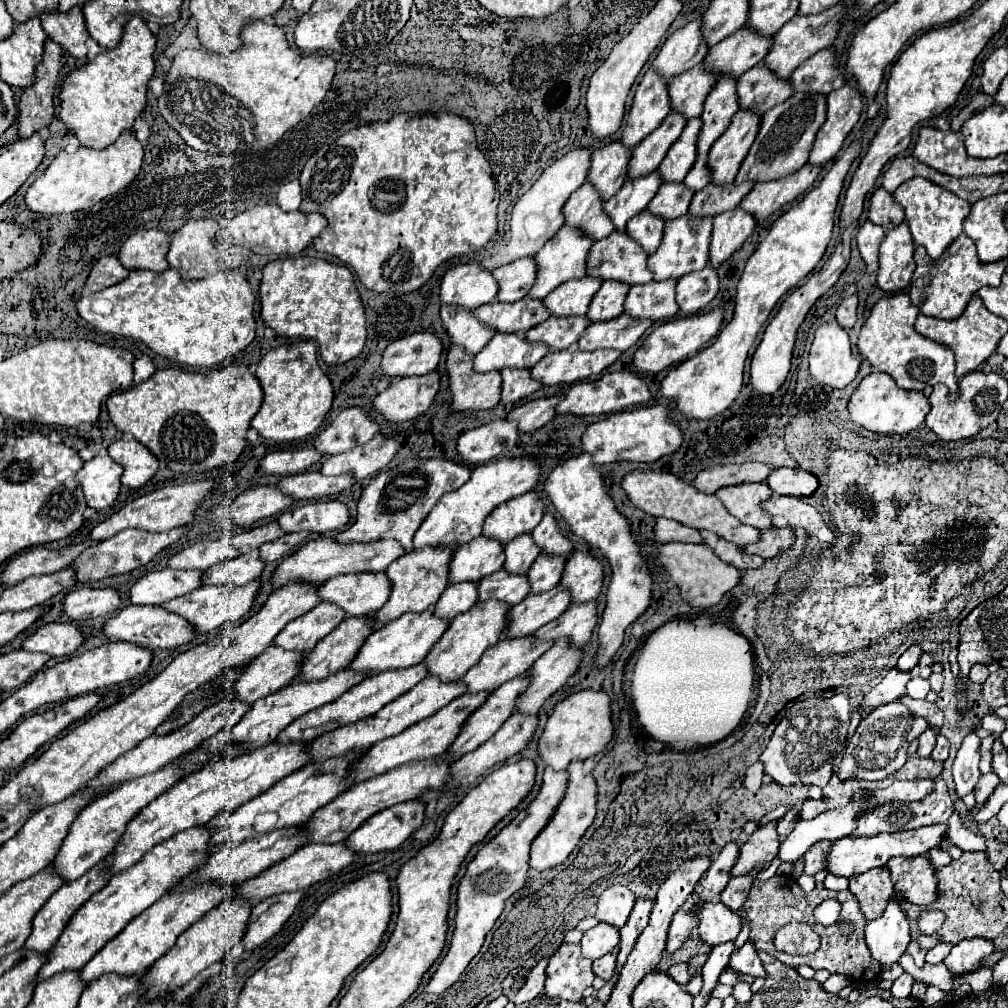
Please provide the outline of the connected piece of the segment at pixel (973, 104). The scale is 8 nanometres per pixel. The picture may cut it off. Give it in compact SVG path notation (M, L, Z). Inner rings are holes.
M978 92L978 94L970 100L970 104L952 120L952 132L960 132L962 124L964 124L970 116L978 114L980 110L984 110L984 108L988 108L988 106L992 106L992 104L994 104L994 98L990 98L990 96L984 94L984 92Z

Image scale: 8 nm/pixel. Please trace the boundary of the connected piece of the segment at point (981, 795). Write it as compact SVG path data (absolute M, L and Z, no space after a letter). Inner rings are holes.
M994 772L980 776L974 794L976 794L976 802L986 802L986 796L990 796L990 792L994 792L994 786L998 786L998 776Z

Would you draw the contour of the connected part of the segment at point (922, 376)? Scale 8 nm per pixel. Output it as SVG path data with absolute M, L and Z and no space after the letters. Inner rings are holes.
M908 294L880 298L860 330L858 350L872 364L874 370L890 374L904 390L918 390L928 396L932 392L932 386L942 382L948 386L950 396L956 396L958 378L954 376L954 352L948 350L944 344L938 344L914 330L918 314L920 310L912 304Z

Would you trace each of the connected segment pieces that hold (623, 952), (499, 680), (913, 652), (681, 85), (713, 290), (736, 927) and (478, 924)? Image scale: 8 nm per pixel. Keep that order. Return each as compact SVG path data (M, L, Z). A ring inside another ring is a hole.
M638 898L636 906L626 922L624 928L620 928L620 952L618 952L618 970L624 966L628 954L630 954L630 946L634 946L634 938L638 938L638 934L646 928L650 910L652 910L652 900L648 898Z
M530 636L530 638L502 638L498 644L490 646L484 652L480 662L474 668L470 668L462 680L468 684L468 692L480 692L480 690L490 690L492 692L498 686L502 686L504 682L524 674L540 658L540 654L544 654L546 650L552 648L552 644L554 644L552 640L540 642L536 636Z
M910 646L898 660L898 668L900 670L912 670L916 664L918 664L918 658L922 654L922 648L920 646Z
M700 62L694 68L674 76L670 80L670 98L672 110L682 112L686 118L696 118L702 114L708 92L716 84L718 76Z
M706 266L704 270L698 270L694 274L690 272L690 274L682 276L676 286L676 300L678 300L682 314L686 314L686 316L696 314L708 302L714 300L718 290L720 290L718 274L710 266Z
M714 900L702 908L698 934L702 942L706 942L708 946L730 942L738 936L740 930L742 930L742 918L722 902Z
M548 766L544 770L542 788L540 788L538 796L534 798L534 802L526 808L526 812L520 812L512 820L512 824L508 824L494 840L490 840L476 854L476 858L468 864L466 876L462 878L462 882L458 886L458 902L456 902L458 912L456 912L456 920L454 920L454 936L450 942L450 950L448 950L446 958L442 960L442 964L438 966L436 974L432 976L430 984L426 986L426 992L432 992L432 994L444 992L460 978L460 974L466 970L470 960L478 954L478 950L480 950L478 946L482 946L488 930L494 926L494 922L502 914L506 900L514 892L524 888L524 884L528 880L528 868L530 868L530 864L528 864L530 844L550 822L554 810L562 802L562 796L566 794L566 786L568 786L568 772L566 770L556 772Z

